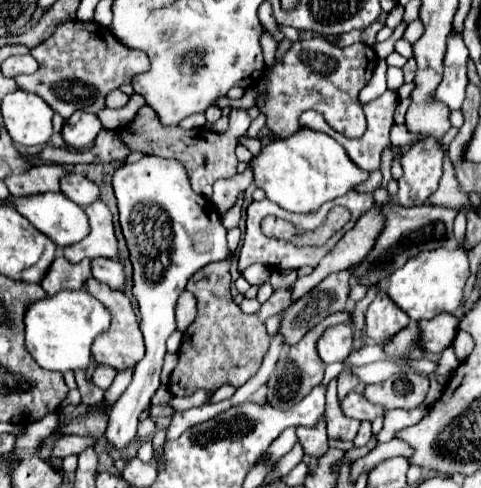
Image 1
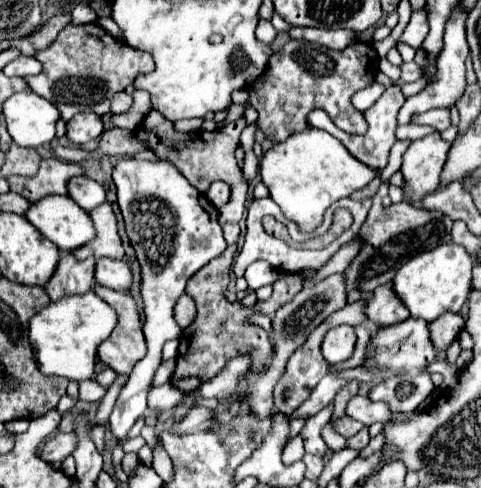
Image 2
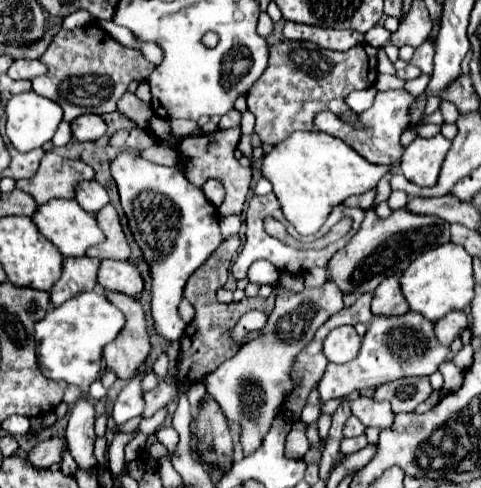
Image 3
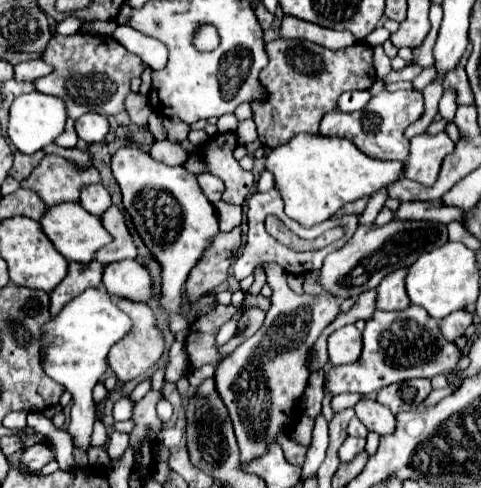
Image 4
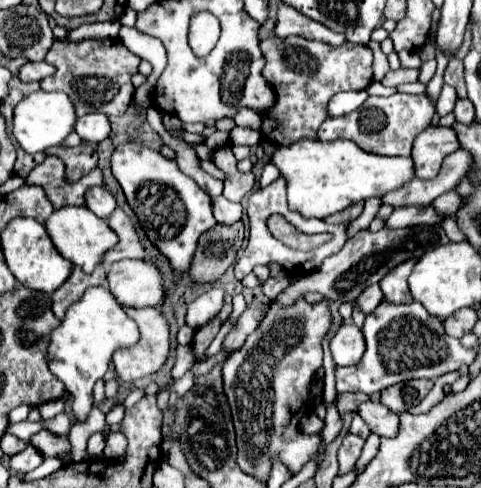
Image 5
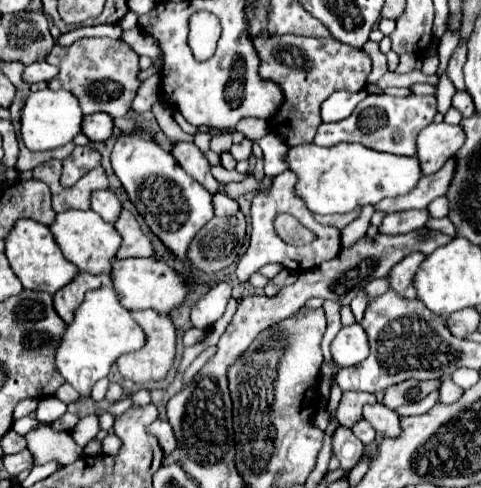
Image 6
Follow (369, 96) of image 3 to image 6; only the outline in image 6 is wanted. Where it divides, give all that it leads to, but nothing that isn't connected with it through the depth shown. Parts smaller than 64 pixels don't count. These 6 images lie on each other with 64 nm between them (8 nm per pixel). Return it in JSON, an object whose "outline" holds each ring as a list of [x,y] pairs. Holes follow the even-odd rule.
{"outline":[[[366,90],[360,92],[334,92],[324,104],[322,104],[322,120],[324,122],[338,122],[348,118],[360,100],[368,96]]]}

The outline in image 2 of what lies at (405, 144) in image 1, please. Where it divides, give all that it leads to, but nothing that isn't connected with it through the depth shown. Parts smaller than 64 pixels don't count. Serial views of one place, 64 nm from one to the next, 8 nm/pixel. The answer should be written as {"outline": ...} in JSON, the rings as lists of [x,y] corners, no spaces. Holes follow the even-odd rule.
{"outline":[[[406,124],[406,126],[398,126],[396,128],[396,140],[418,140],[418,138],[424,138],[428,134],[432,134],[434,128],[430,126],[414,126],[414,124]]]}

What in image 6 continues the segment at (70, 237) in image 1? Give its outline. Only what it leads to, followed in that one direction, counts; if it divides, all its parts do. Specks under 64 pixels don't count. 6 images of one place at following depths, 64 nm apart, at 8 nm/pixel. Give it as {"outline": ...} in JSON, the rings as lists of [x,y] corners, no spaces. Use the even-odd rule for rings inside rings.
{"outline":[[[68,210],[56,214],[56,220],[50,224],[50,232],[60,246],[66,260],[76,264],[82,272],[88,274],[102,274],[110,272],[110,260],[114,258],[122,238],[116,232],[116,228],[108,222],[104,222],[96,212],[92,210]]]}

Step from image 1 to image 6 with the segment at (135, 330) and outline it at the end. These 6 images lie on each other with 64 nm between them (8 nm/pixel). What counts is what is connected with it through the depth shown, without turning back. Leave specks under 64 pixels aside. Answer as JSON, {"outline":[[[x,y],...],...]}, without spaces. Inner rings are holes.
{"outline":[[[142,310],[142,312],[132,312],[134,320],[138,320],[140,328],[144,330],[146,334],[146,344],[144,348],[136,350],[136,352],[130,352],[130,354],[124,354],[120,356],[120,360],[116,362],[118,364],[118,370],[120,374],[126,378],[126,380],[132,380],[132,382],[138,382],[138,384],[144,384],[148,380],[162,380],[168,372],[168,368],[172,366],[172,360],[174,360],[174,342],[176,342],[176,328],[172,324],[172,320],[164,314],[158,314],[154,310]]]}

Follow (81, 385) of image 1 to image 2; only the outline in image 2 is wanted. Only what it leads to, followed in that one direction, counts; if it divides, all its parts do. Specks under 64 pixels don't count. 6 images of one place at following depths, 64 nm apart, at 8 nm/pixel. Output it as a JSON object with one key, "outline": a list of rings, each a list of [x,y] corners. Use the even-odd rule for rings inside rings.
{"outline":[[[80,380],[78,382],[80,384],[80,394],[78,394],[78,398],[80,400],[86,400],[86,402],[98,402],[102,396],[104,396],[104,388],[98,384],[98,382],[94,382],[94,380]]]}

